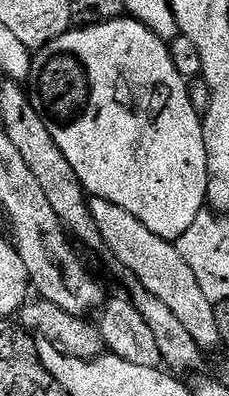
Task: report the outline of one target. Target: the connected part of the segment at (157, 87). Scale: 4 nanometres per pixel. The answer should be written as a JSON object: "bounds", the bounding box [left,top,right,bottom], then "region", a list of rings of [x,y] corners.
{"bounds":[26,17,208,241],"region":[[[121,17],[112,19],[107,23],[94,24],[92,26],[77,26],[75,29],[70,29],[66,33],[62,33],[57,39],[50,41],[33,54],[32,71],[27,77],[26,87],[29,92],[34,93],[31,96],[32,106],[36,108],[38,114],[44,116],[44,124],[46,125],[46,129],[50,129],[50,137],[54,137],[54,145],[58,145],[58,149],[62,149],[63,155],[66,156],[66,161],[70,161],[70,169],[74,169],[74,173],[78,173],[78,181],[84,186],[89,196],[97,199],[105,199],[106,201],[114,201],[114,205],[122,205],[122,209],[126,209],[126,213],[134,213],[134,217],[138,217],[138,221],[142,221],[142,225],[146,225],[146,229],[150,229],[150,233],[158,233],[158,237],[169,241],[175,241],[182,237],[186,233],[186,229],[189,229],[190,225],[193,225],[194,219],[198,217],[200,211],[205,210],[208,201],[208,166],[206,165],[204,125],[198,113],[194,113],[190,93],[187,92],[187,82],[178,73],[178,69],[174,69],[174,61],[168,52],[168,43],[163,39],[159,39],[150,29],[146,29],[146,25],[142,25],[131,17]]]}

